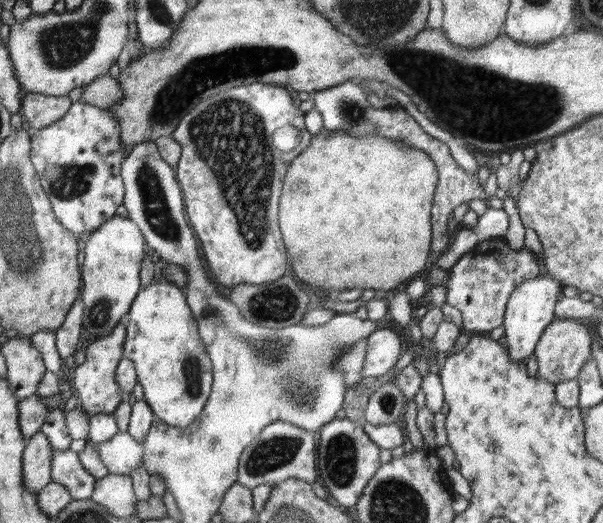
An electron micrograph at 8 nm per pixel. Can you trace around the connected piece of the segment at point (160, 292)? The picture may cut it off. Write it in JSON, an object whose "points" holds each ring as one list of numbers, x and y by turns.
{"points":[[165,279,141,289,130,311,123,357,134,363,144,400,167,426,186,429,197,422,211,393,212,364,182,289]]}

